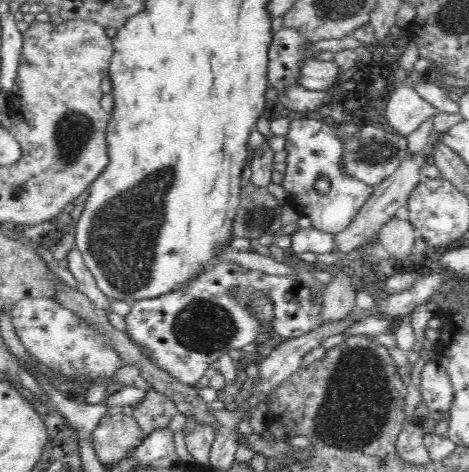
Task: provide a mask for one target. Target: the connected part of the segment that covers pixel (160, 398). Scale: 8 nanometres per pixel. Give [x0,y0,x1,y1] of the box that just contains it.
[132,390,178,440]

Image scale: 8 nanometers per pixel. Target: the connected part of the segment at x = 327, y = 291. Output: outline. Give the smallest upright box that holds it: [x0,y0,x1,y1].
[322,268,356,322]

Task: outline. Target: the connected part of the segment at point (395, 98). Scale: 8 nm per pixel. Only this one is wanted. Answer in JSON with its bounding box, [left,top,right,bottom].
[386,71,439,137]

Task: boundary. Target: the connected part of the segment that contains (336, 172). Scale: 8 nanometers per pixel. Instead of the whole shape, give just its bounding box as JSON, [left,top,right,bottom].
[282,117,374,234]

